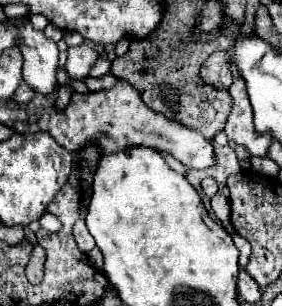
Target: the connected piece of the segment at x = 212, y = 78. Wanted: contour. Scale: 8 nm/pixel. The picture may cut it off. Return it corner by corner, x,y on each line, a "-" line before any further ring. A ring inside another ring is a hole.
214,52
206,62
204,68
200,70
202,78
206,84
214,86
214,88
228,88
232,84
232,72
230,72
230,64
226,58
226,52

